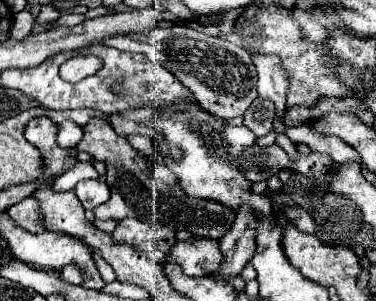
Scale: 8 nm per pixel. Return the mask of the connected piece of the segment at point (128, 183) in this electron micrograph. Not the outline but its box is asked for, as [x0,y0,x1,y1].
[78,118,234,238]

